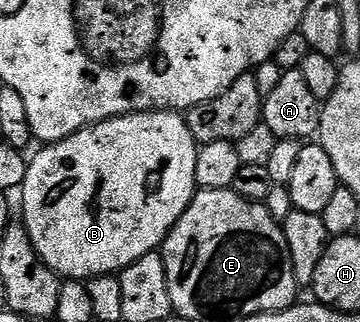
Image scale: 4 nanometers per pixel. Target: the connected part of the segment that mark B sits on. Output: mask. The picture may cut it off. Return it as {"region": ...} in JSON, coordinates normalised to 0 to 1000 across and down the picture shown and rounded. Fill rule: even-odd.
{"region":[[[411,342],[383,354],[344,354],[328,366],[300,366],[294,379],[214,404],[175,435],[117,450],[111,463],[114,469],[94,491],[78,494],[75,547],[53,593],[58,652],[69,661],[64,699],[72,720],[86,733],[86,758],[103,792],[114,798],[122,826],[142,832],[181,870],[244,870],[289,851],[325,857],[333,854],[339,839],[353,835],[364,820],[375,820],[375,807],[386,807],[386,795],[408,795],[444,780],[447,767],[458,761],[475,708],[486,708],[497,671],[508,671],[508,658],[519,658],[539,602],[553,587],[542,559],[542,497],[547,494],[553,447],[531,422],[511,363],[475,342]]]}

